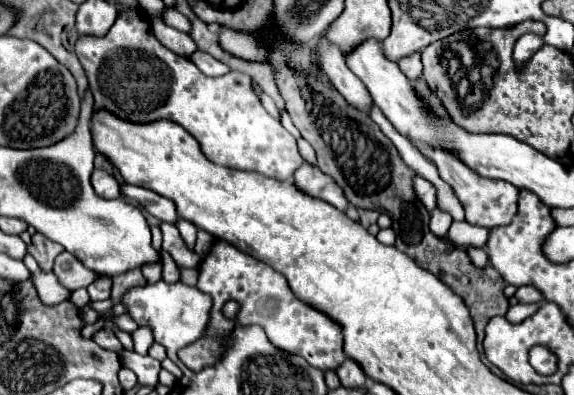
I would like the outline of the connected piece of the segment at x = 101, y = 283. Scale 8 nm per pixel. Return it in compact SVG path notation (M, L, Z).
M97 274L97 280L91 286L87 286L91 300L109 300L111 298L111 284L113 284L111 276Z

